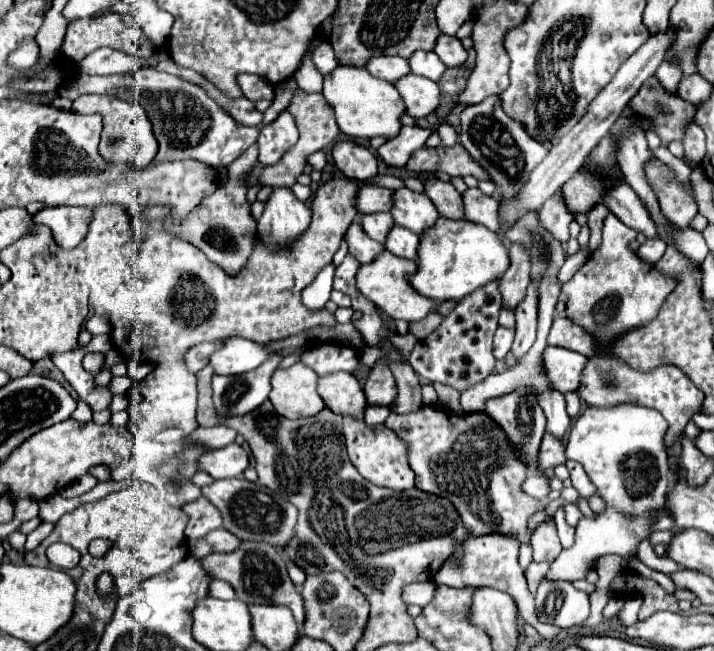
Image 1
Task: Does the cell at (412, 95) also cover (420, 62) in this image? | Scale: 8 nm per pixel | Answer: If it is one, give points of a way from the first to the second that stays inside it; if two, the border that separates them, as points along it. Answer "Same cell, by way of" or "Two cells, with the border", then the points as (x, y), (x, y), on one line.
Two cells, with the border (410, 72), (414, 73), (415, 75), (420, 75), (421, 77), (430, 79), (431, 81), (437, 82)

